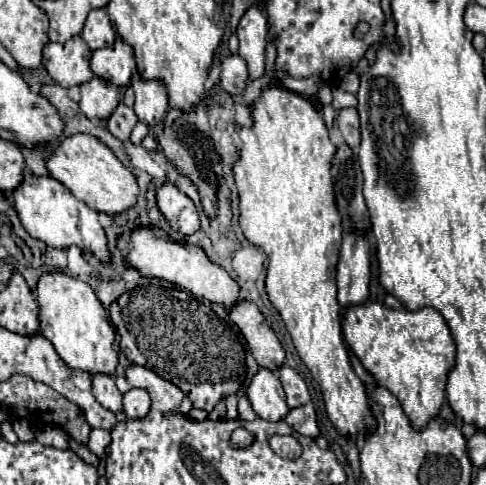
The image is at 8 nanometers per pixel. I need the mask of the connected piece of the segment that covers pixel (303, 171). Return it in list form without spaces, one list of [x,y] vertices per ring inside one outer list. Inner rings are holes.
[[[268,83],[256,101],[250,105],[252,125],[240,127],[238,135],[242,147],[238,151],[238,161],[232,167],[232,175],[240,197],[240,227],[244,237],[264,249],[268,255],[266,273],[266,293],[270,303],[278,309],[288,333],[292,335],[294,347],[300,359],[310,369],[312,377],[320,383],[324,405],[330,421],[342,435],[358,435],[376,425],[368,397],[364,393],[364,383],[356,377],[348,349],[342,339],[340,329],[340,305],[336,299],[336,261],[342,243],[342,217],[336,207],[334,185],[332,185],[332,161],[336,155],[336,145],[328,137],[328,129],[320,111],[314,103],[278,83]]]

